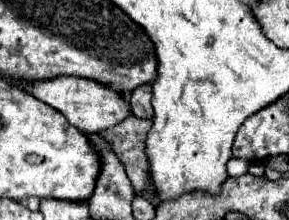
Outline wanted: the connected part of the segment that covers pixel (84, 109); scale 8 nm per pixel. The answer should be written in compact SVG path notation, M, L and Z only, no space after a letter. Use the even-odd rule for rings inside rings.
M62 76L56 80L36 81L32 88L28 88L28 92L34 94L38 100L46 102L48 106L56 108L58 112L62 112L72 126L90 134L108 130L130 114L130 104L124 100L122 94L118 94L110 86L104 86L102 82L82 76Z

